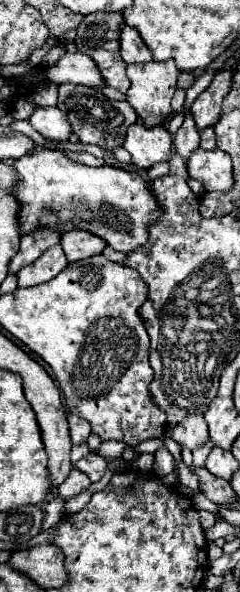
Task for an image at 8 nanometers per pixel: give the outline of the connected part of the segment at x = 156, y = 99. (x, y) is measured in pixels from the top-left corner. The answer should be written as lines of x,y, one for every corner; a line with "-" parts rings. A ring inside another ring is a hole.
173,59
127,65
127,75
131,79
131,87
127,91
131,107
145,125
161,125
171,115
169,103
179,75

